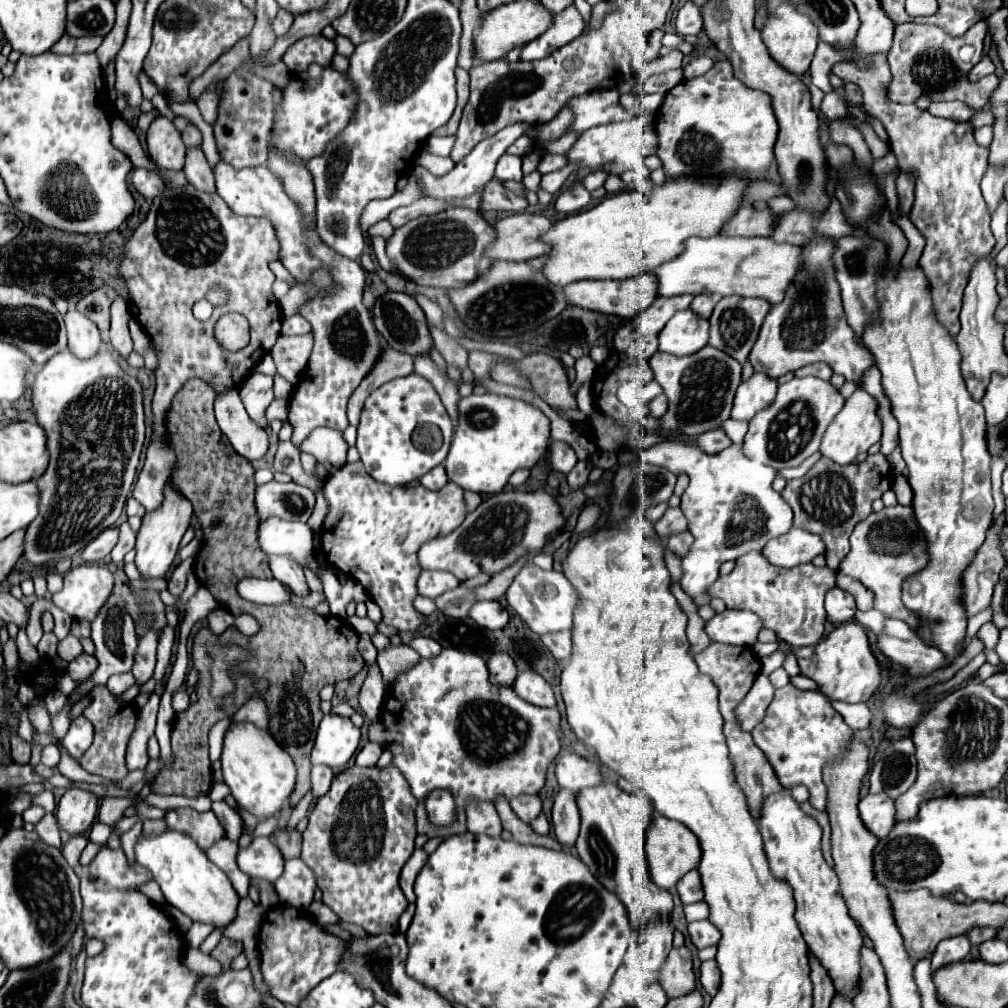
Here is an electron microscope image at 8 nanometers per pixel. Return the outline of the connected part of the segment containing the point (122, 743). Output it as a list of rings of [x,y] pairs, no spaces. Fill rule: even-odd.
[[[104,686],[104,690],[92,690],[90,696],[92,696],[92,704],[84,710],[84,716],[94,724],[96,734],[94,734],[94,744],[90,746],[90,750],[86,750],[80,766],[86,772],[96,774],[96,776],[100,776],[104,780],[120,782],[128,774],[128,768],[126,768],[126,744],[128,744],[128,738],[130,738],[130,734],[134,730],[138,710],[134,708],[134,704],[120,704],[118,698],[112,696],[106,690],[106,686]]]

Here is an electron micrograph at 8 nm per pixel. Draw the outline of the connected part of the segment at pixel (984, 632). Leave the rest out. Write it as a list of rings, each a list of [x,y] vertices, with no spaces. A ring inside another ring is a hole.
[[[988,622],[988,624],[984,624],[984,626],[980,628],[978,640],[984,644],[986,650],[994,650],[994,646],[996,646],[996,642],[998,642],[998,634],[1000,634],[1000,630],[998,630],[992,622]]]

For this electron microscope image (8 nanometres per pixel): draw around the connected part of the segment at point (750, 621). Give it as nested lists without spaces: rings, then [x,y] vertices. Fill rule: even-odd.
[[[724,610],[706,620],[704,632],[712,642],[732,646],[752,646],[762,628],[760,618],[750,610]]]

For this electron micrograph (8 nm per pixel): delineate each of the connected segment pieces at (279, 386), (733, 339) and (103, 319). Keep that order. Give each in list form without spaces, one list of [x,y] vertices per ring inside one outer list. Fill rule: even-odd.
[[[282,376],[274,378],[274,398],[276,398],[276,400],[286,398],[286,394],[290,394],[290,392],[292,392],[292,386],[290,386]]]
[[[724,296],[712,316],[710,316],[710,346],[724,350],[732,358],[736,358],[740,364],[746,362],[758,334],[764,318],[770,312],[770,304],[762,302],[758,298],[738,298],[738,296]]]
[[[100,286],[98,290],[90,292],[78,302],[78,310],[86,314],[100,330],[108,330],[110,324],[110,304],[114,300],[116,292],[110,286]]]

